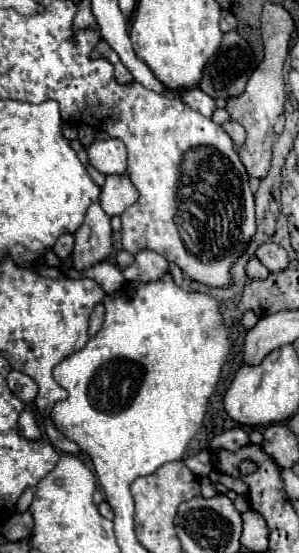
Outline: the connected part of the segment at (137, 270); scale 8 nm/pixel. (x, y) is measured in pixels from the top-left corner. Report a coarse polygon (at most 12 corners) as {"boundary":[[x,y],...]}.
{"boundary":[[151,250],[123,270],[127,282],[161,280],[169,262]]}

